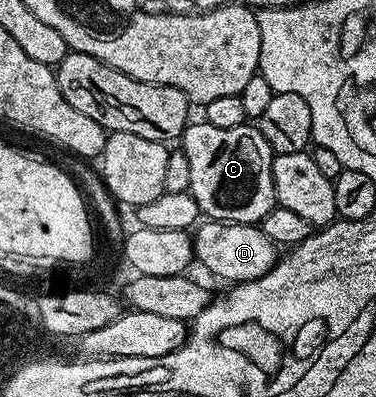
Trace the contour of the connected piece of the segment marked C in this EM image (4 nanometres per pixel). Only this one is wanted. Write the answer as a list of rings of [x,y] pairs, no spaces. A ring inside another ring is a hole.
[[[205,120],[191,121],[182,132],[180,148],[184,156],[188,156],[188,169],[192,176],[189,197],[194,198],[199,211],[207,219],[252,226],[261,223],[262,218],[274,209],[272,164],[275,153],[257,125],[216,128]]]

